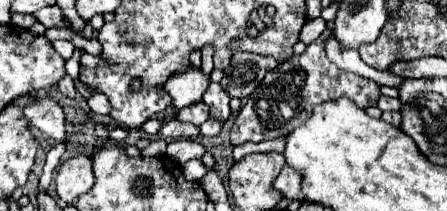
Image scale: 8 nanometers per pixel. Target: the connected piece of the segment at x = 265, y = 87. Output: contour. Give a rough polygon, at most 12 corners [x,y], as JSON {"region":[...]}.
{"region":[[324,40],[268,72],[230,144],[288,136],[316,104],[376,106],[380,86],[332,64]]}

